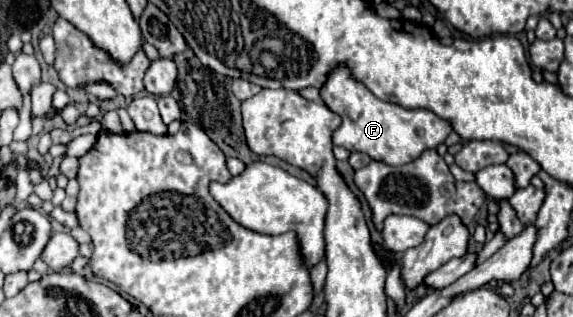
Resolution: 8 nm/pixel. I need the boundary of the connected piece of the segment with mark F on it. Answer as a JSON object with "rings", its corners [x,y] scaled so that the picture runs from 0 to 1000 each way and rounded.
{"rings":[[[588,205],[567,268],[560,274],[564,325],[588,356],[599,388],[581,420],[581,457],[595,457],[609,476],[640,483],[654,508],[668,508],[675,521],[703,521],[724,508],[738,476],[759,470],[777,445],[777,432],[791,413],[787,388],[763,369],[745,344],[700,344],[696,331],[665,319],[654,306],[630,256],[613,237],[606,205]]]}

